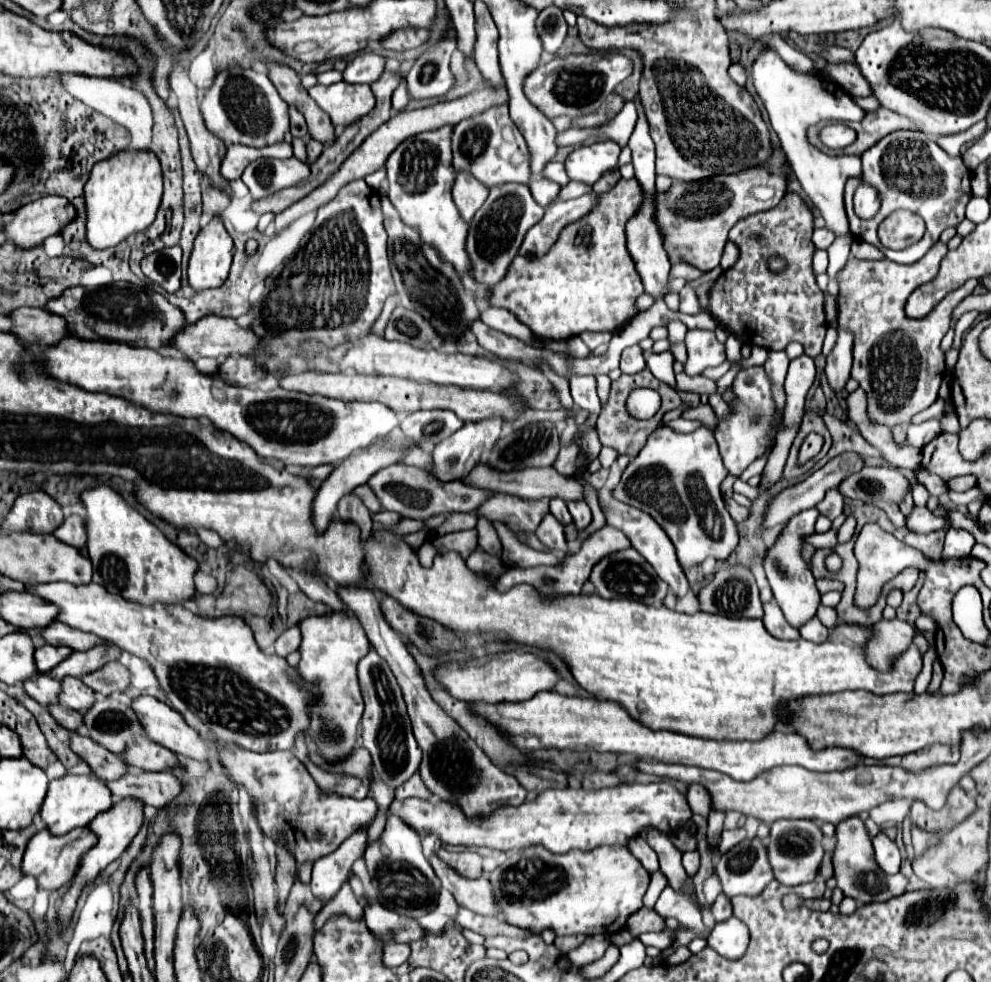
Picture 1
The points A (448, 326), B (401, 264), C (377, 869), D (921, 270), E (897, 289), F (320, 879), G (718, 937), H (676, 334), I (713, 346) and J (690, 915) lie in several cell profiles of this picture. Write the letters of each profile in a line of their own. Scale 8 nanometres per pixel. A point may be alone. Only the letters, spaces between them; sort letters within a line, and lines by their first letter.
A B
C
D E
F
G
H
I
J

